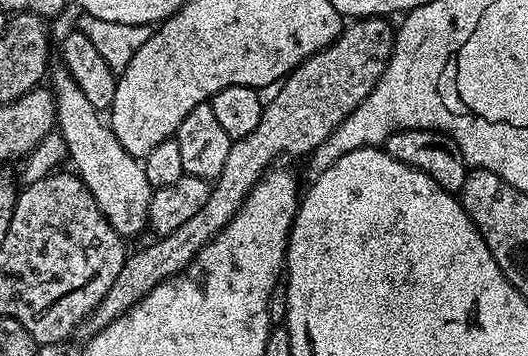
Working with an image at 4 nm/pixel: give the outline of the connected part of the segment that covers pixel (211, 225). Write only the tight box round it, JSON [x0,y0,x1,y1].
[78,16,396,339]

